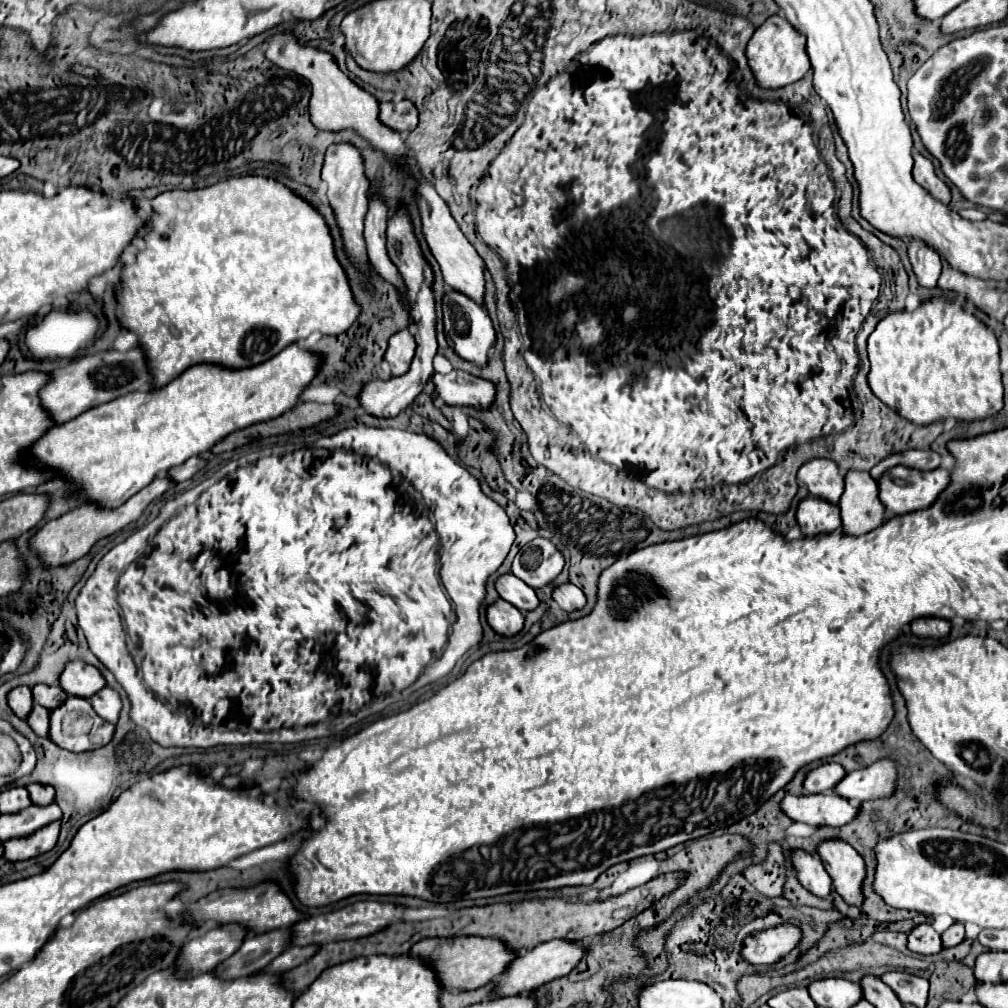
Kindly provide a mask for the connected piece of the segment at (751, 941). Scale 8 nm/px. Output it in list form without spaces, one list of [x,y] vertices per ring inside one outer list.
[[[782,923],[764,931],[752,931],[744,937],[740,955],[752,965],[774,965],[782,961],[802,941],[802,929]]]

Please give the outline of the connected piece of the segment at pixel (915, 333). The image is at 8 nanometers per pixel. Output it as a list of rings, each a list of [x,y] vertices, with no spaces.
[[[934,297],[924,301],[916,311],[894,311],[888,313],[868,337],[870,373],[868,383],[874,395],[892,407],[902,417],[928,425],[946,417],[956,419],[984,419],[1002,409],[1002,373],[1000,373],[1000,351],[998,339],[990,327],[974,317],[966,307],[946,297]]]

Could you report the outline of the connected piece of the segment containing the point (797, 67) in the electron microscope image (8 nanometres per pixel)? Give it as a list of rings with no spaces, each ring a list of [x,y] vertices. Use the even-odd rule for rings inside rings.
[[[772,15],[772,19],[766,19],[754,31],[746,47],[746,57],[758,85],[766,89],[778,89],[790,85],[802,79],[810,69],[810,59],[806,55],[806,39],[788,23],[788,19],[784,19],[784,15]]]

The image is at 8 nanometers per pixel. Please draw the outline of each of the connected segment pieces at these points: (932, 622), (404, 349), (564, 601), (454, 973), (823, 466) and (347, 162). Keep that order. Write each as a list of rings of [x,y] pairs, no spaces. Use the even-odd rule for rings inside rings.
[[[920,619],[914,621],[912,633],[922,639],[944,639],[950,633],[950,623],[944,619]]]
[[[402,329],[396,335],[392,335],[384,359],[388,361],[394,377],[400,377],[410,369],[414,353],[416,353],[416,343],[412,339],[410,329]]]
[[[564,583],[560,587],[554,589],[552,593],[552,599],[560,605],[560,609],[564,611],[574,611],[574,609],[582,609],[586,605],[586,597],[584,593],[572,585],[572,583]]]
[[[464,935],[464,937],[426,937],[418,941],[412,949],[412,955],[418,955],[422,959],[428,959],[436,971],[440,983],[450,989],[450,987],[460,987],[460,989],[478,989],[482,985],[488,985],[492,979],[496,979],[504,969],[508,969],[508,963],[516,959],[516,951],[504,951],[502,943],[496,943],[496,939],[480,939],[474,935]]]
[[[810,459],[798,469],[798,481],[806,485],[810,495],[838,503],[844,491],[844,473],[830,459]]]
[[[350,143],[330,145],[326,149],[326,155],[324,155],[322,179],[328,185],[328,201],[334,207],[336,221],[338,221],[340,233],[344,237],[346,249],[350,251],[350,255],[358,263],[366,263],[368,255],[366,255],[366,243],[364,243],[364,237],[362,237],[362,229],[364,229],[364,215],[368,211],[368,187],[370,187],[370,181],[368,181],[368,177],[364,173],[364,159],[362,159],[360,151]]]

